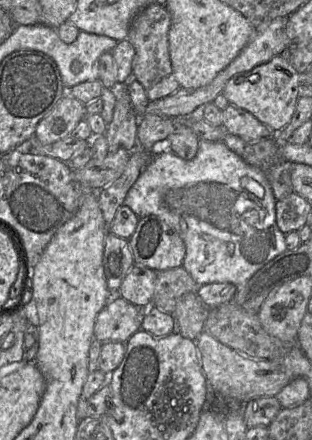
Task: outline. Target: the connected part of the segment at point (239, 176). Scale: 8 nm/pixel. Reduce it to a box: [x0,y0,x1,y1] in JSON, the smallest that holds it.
[123,141,287,287]

